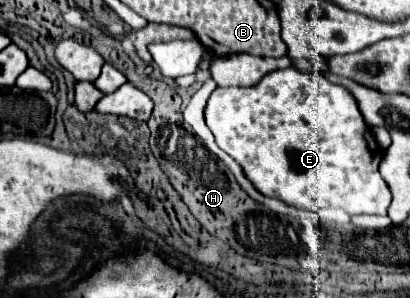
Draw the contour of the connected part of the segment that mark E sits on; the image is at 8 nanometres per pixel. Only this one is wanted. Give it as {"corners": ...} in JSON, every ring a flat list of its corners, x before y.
{"corners":[[288,67,288,69,280,69,280,71,272,71,268,75,264,75,264,79,260,79,260,83,252,85,252,87,228,87,228,89,216,89,206,105,206,123,210,127,210,131,216,137,216,145,226,151,244,171,244,175,248,177,248,181,266,197,274,197,284,201,286,205,292,205,296,209,312,209,312,205,316,209,324,209,324,207,338,207,344,209,348,215,386,215,388,205,390,205,390,189,386,185,386,181,380,177,378,173,378,165,382,159,382,149,376,143,370,127,364,123,358,105,354,101,354,97,340,85,332,85,326,77,322,77,318,71,298,71,296,67]]}

